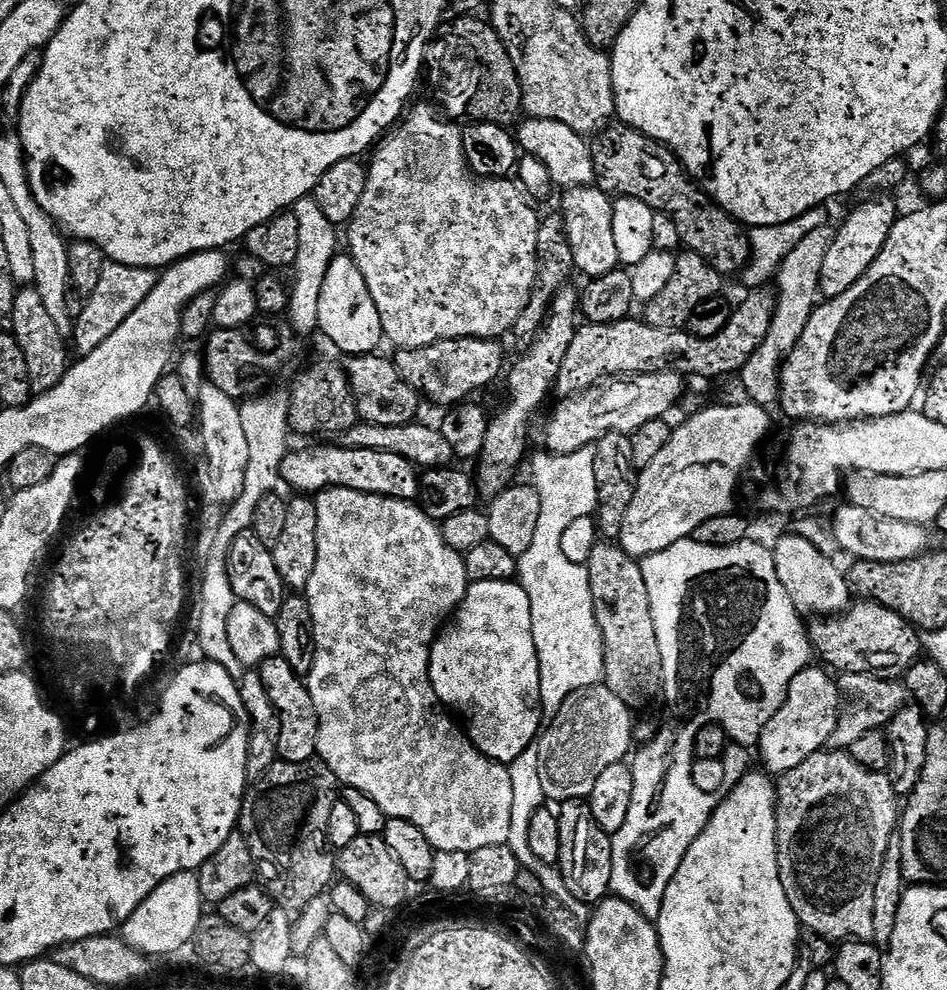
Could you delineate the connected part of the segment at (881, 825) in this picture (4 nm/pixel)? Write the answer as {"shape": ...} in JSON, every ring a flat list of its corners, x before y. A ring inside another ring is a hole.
{"shape":[[821,750,810,754,810,758,806,758,806,762,802,762,802,766,794,766,794,770,783,773,779,777,776,784,776,866,778,879,784,887,784,896,790,898,793,914,800,919,801,925,807,931,833,942,874,940,874,890,878,884,879,871,883,868,883,862,890,853,894,837,898,832,902,808,899,803,897,805,896,803,898,803,898,797,892,785,892,779,883,772,868,770,865,766,859,765,855,758,844,750]]}

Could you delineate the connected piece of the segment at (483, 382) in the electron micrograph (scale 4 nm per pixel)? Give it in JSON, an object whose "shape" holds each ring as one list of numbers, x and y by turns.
{"shape":[[462,338,461,340,443,340,421,348,406,348,397,351,394,363,398,374,425,401,433,400,443,406,455,406,467,401,475,392,488,388,505,371,504,348,499,339]]}

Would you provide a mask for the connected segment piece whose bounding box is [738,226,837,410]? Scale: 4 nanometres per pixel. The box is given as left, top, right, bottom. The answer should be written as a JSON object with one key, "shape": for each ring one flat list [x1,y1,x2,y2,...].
{"shape":[[829,226,806,234,806,238,787,255,786,262,780,267,780,273,774,281,776,313,772,325,762,346,754,352,750,362,746,362,746,366,738,374,738,381,740,380,745,394,748,395,745,397,753,404,772,410,780,403,780,374,784,361,802,338,812,311,821,303,822,262,826,259,826,250,830,250,832,240,836,237,836,231,835,227]]}

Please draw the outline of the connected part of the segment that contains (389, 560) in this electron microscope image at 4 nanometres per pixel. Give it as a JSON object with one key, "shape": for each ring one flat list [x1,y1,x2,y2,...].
{"shape":[[326,488,315,497,315,501,318,510,318,554,314,574,310,574,306,599,310,606,310,614,314,614,316,653,314,666,307,674,306,683,310,690,310,698,314,698,314,706,320,719,316,747,319,759,334,773,344,788,362,790,362,794,370,794,370,798,374,798,374,802,382,806,385,817,414,822,414,826,418,826,418,830,422,830,422,834,430,838,437,852,458,850,470,854,486,846,507,844,510,838,510,809,514,806,514,786,510,782,508,768,499,764,497,760,486,758,477,750,468,739,467,731,453,719,430,682,432,643,460,607,464,595,468,593,470,581,463,555,446,546,437,521,431,520,423,507,415,503,393,500,390,496,374,496,370,492,359,492,349,488]]}

